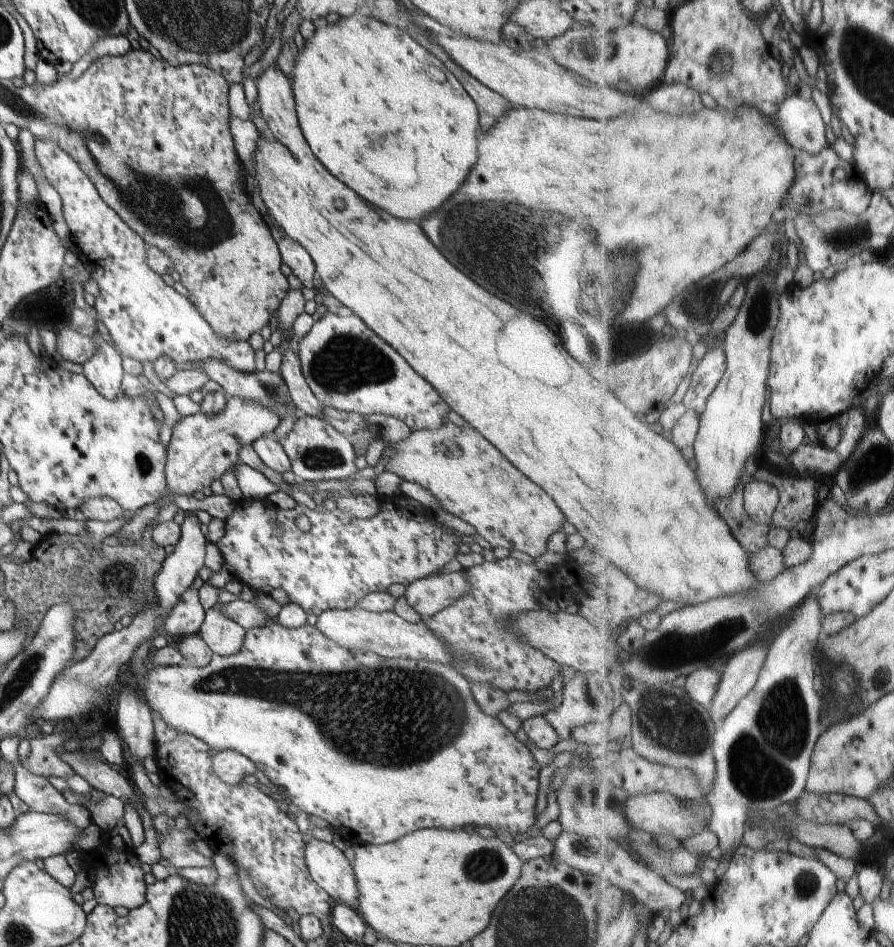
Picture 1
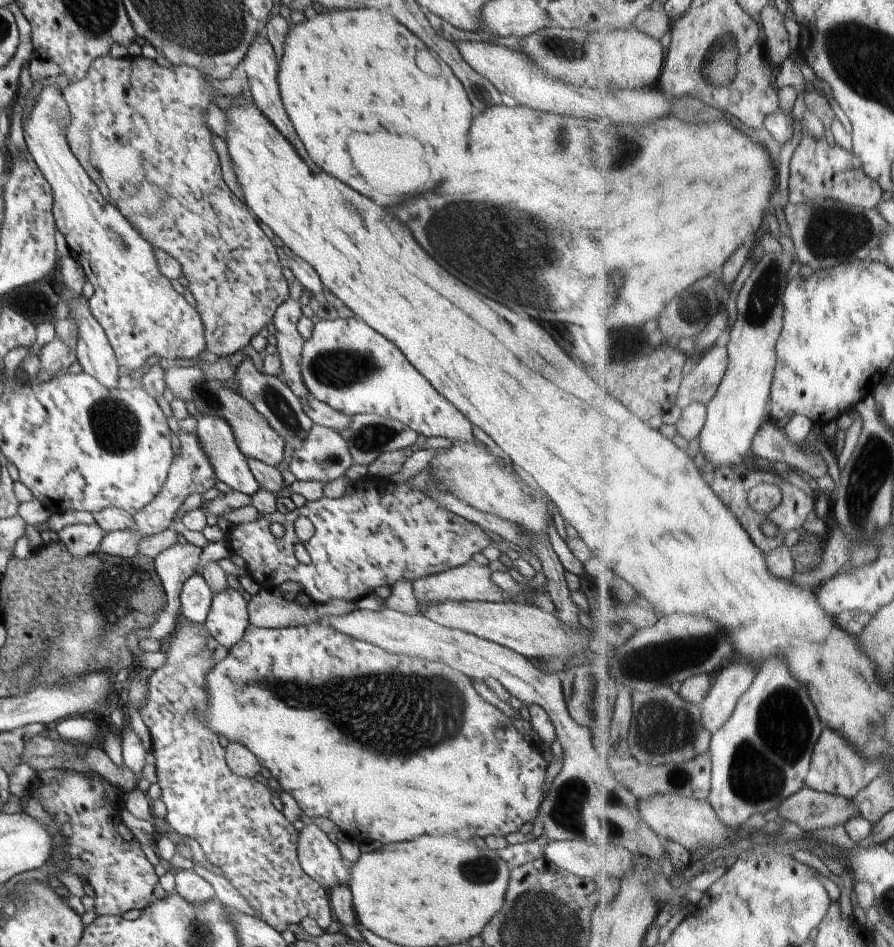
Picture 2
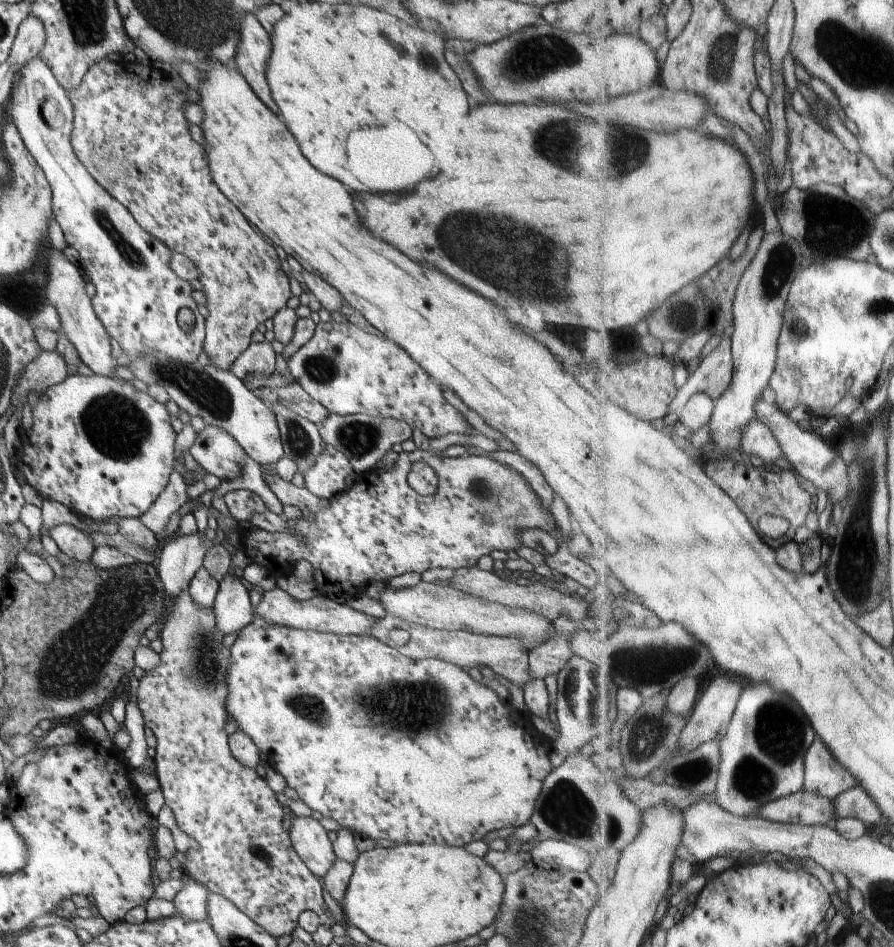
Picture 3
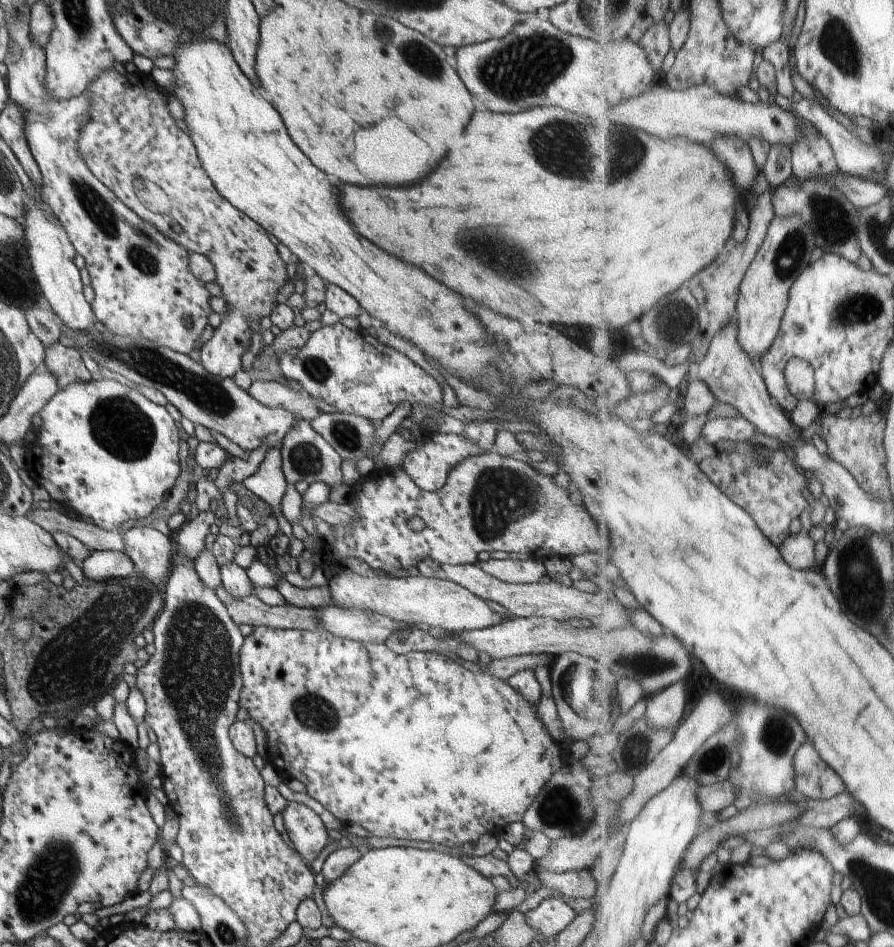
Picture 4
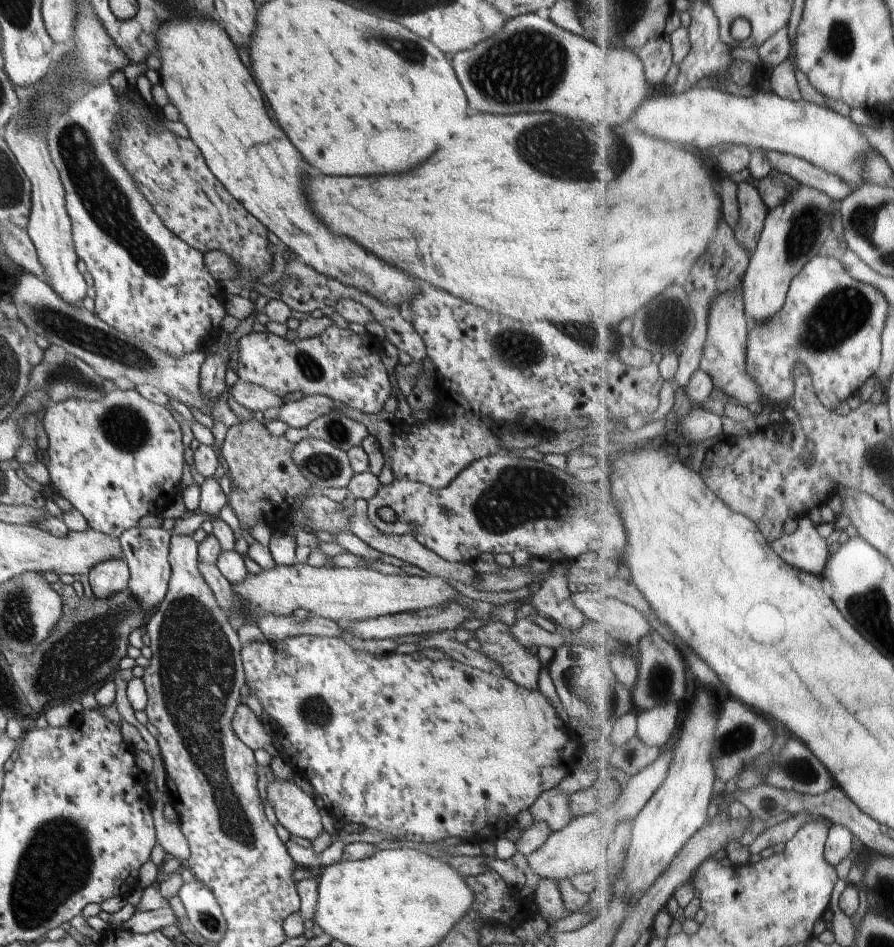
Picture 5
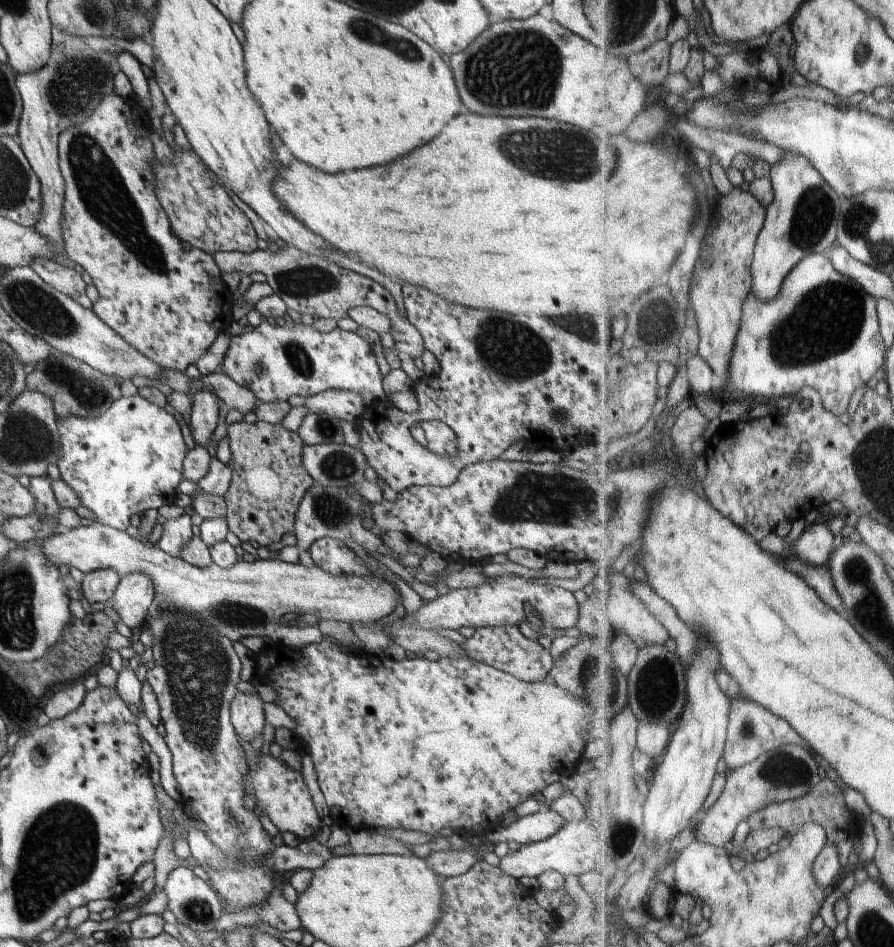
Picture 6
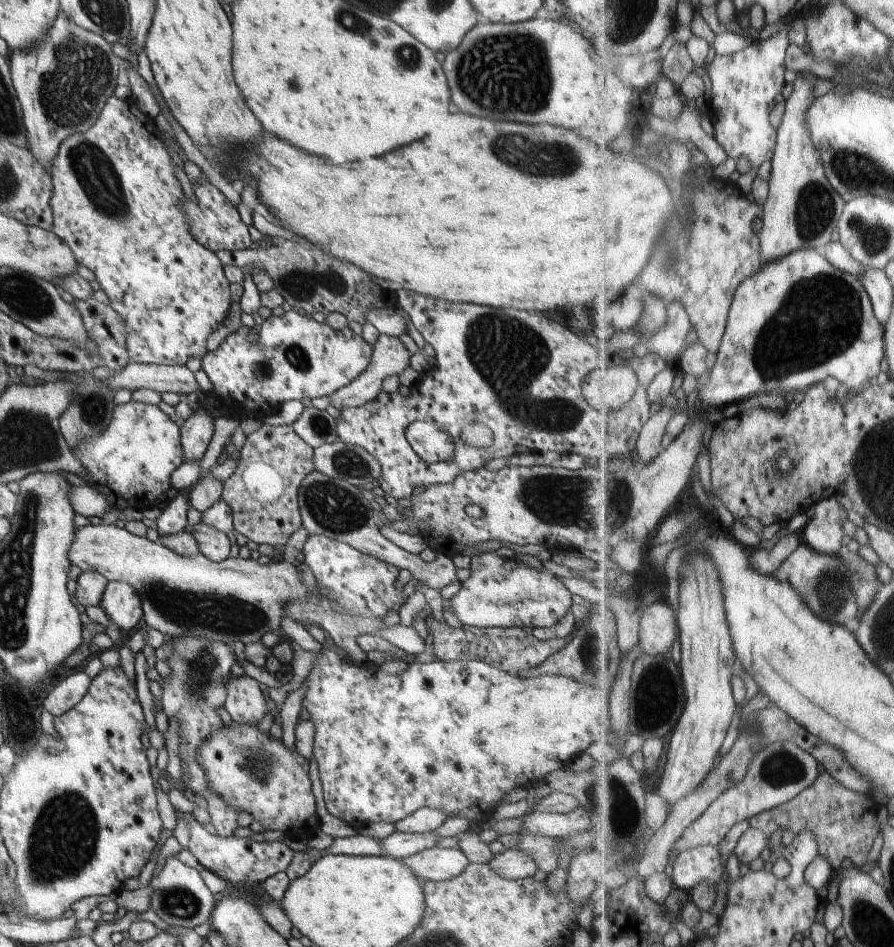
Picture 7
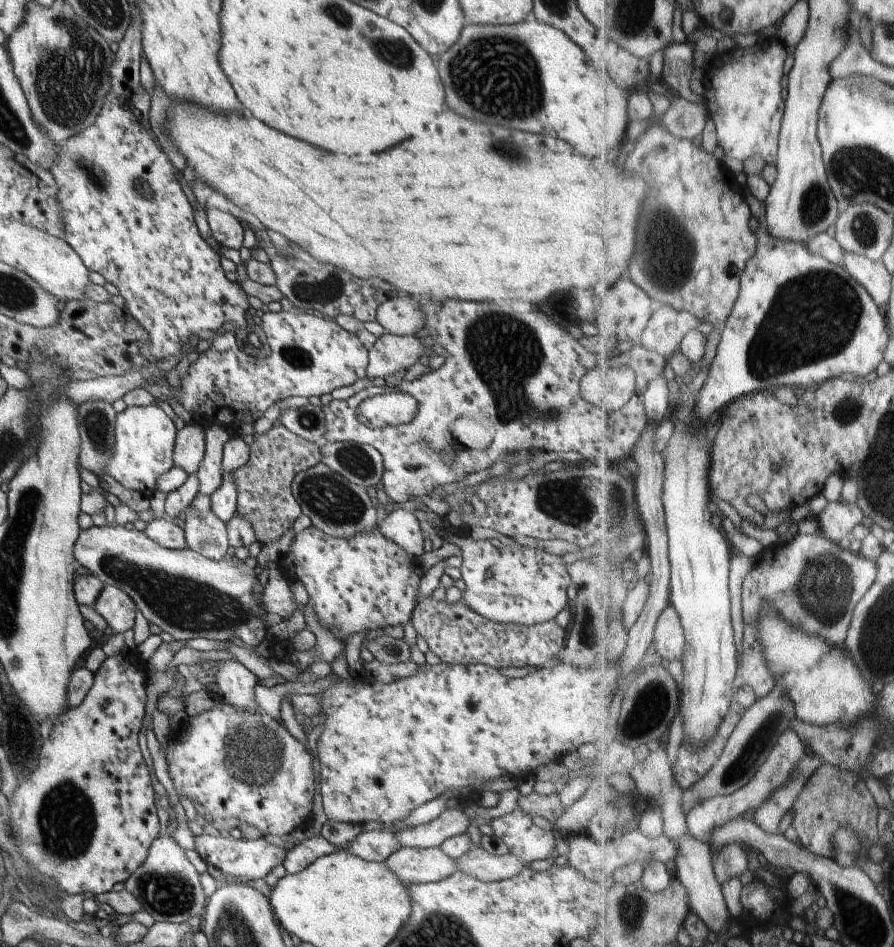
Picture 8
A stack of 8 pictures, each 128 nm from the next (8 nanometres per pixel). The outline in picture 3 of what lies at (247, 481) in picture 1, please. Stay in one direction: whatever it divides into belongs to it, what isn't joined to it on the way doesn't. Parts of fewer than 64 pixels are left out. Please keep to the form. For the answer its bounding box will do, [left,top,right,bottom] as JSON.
[189,425,245,481]

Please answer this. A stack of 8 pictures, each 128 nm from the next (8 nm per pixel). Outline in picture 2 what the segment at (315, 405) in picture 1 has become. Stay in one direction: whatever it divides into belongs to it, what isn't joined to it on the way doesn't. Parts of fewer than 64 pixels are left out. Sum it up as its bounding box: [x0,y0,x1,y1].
[273,297,309,404]

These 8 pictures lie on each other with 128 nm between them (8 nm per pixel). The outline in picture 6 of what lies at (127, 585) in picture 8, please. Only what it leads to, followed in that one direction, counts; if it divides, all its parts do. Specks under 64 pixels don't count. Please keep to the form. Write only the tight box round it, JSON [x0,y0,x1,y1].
[42,522,401,649]

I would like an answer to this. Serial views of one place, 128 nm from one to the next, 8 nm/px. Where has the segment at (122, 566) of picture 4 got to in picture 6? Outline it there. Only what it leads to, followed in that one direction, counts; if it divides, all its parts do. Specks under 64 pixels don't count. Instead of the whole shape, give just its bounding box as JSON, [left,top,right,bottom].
[82,570,120,604]

